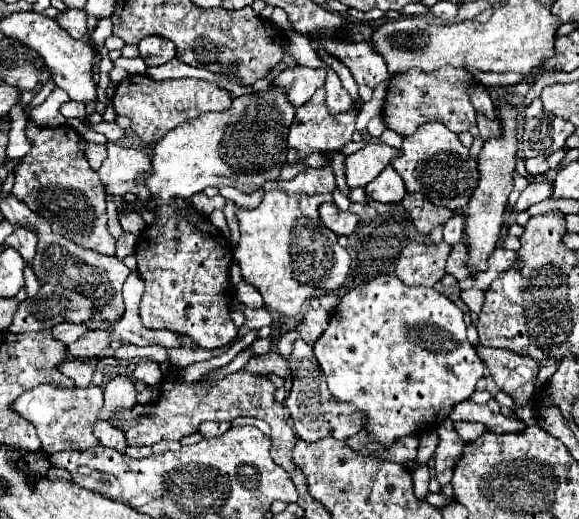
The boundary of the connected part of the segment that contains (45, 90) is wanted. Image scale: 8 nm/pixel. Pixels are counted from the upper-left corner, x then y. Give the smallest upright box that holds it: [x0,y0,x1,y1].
[23,81,55,115]

